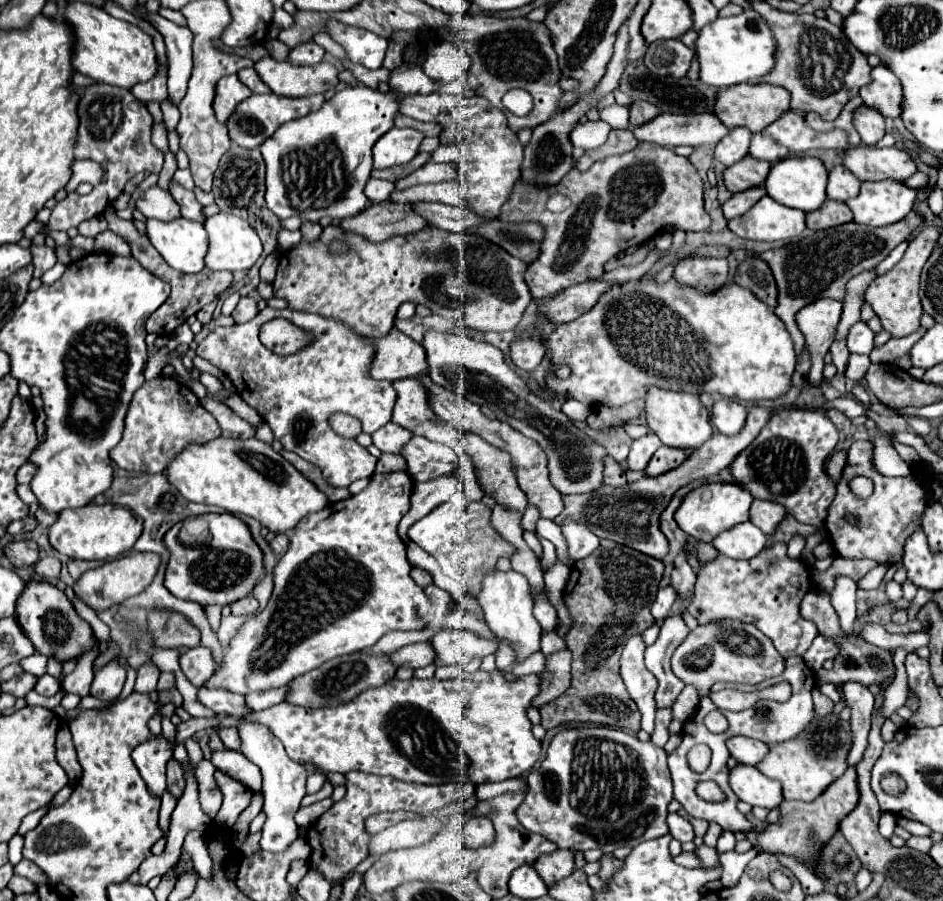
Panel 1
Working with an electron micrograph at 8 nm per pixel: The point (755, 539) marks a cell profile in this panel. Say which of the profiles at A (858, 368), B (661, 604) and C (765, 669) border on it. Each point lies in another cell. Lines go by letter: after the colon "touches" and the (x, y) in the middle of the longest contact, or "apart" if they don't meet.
A: apart
B: apart
C: apart

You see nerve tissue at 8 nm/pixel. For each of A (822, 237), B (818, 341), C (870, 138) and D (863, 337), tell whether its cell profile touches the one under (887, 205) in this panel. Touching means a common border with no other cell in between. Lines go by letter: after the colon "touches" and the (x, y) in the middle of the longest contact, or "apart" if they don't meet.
A: touches (884, 226)
B: apart
C: apart
D: apart

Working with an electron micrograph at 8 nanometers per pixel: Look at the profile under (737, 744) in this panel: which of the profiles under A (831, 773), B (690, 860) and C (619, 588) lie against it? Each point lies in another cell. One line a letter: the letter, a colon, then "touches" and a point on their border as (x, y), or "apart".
A: touches (764, 756)
B: apart
C: apart

